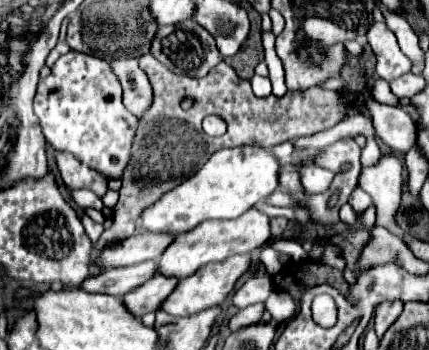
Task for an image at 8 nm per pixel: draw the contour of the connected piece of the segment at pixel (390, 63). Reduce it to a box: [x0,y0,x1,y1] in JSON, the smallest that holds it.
[368,22,412,82]

